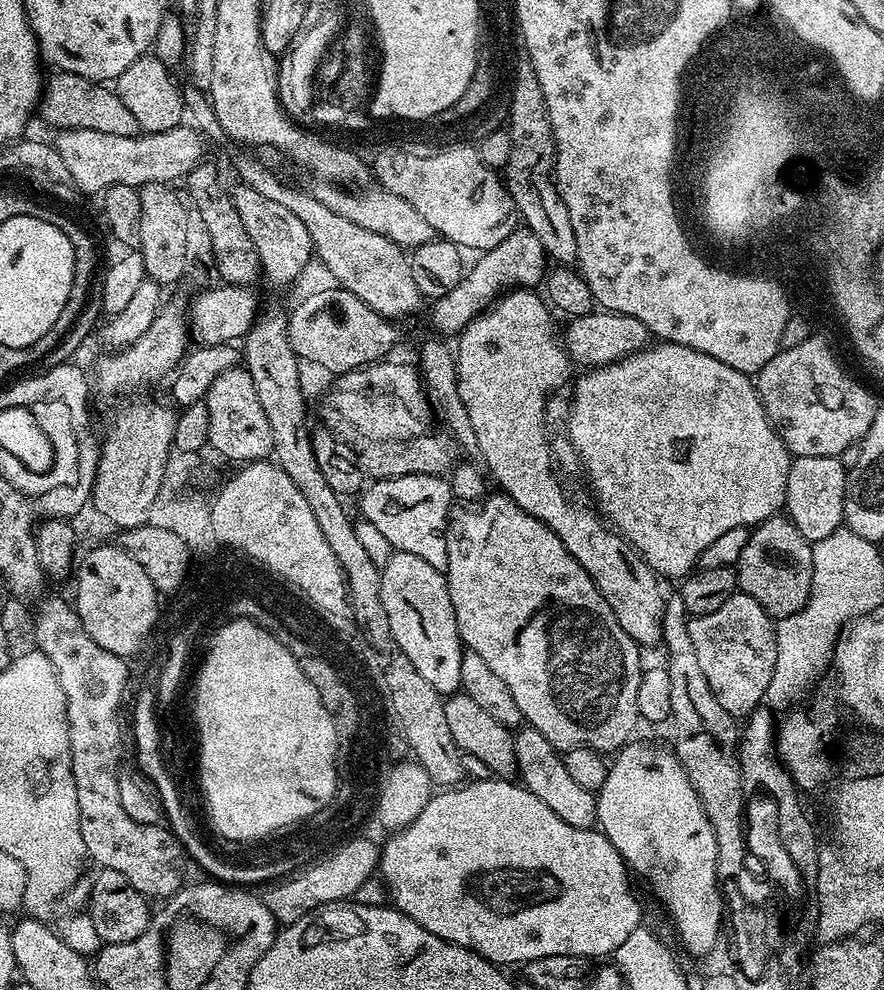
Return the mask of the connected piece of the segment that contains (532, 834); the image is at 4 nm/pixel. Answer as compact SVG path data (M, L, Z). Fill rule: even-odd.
M489 778L486 780L472 780L461 783L459 786L440 790L428 801L426 810L410 822L410 826L402 828L400 832L389 835L380 848L379 875L387 887L387 895L391 903L402 914L414 918L418 926L430 930L430 934L438 934L438 938L448 940L463 948L469 948L471 952L477 952L480 956L492 961L497 966L519 965L532 959L544 958L546 955L576 955L585 958L592 956L611 957L618 950L622 942L634 930L641 927L640 904L632 893L633 877L628 871L628 865L624 863L618 850L604 837L604 833L590 828L570 826L546 806L530 790L519 782L513 782L508 778Z

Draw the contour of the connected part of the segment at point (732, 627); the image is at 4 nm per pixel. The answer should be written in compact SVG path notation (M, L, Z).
M741 592L731 595L718 610L711 614L691 617L690 638L697 651L698 666L706 677L715 698L722 708L737 718L749 715L761 705L767 695L769 682L773 677L774 662L777 661L775 623L768 612L754 598Z

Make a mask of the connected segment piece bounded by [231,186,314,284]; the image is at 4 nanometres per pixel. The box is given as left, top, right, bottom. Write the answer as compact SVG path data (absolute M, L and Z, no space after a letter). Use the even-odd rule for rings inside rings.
M245 186L231 189L232 201L238 210L238 218L242 218L242 226L246 226L246 234L250 234L250 242L254 242L254 250L258 250L260 270L263 279L272 284L288 284L312 260L313 246L310 234L301 219L296 218L285 206L280 206L269 198L264 198L257 191Z

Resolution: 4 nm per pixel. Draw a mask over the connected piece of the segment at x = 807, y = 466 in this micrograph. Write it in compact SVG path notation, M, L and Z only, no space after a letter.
M798 456L793 459L786 478L786 515L810 542L834 534L844 524L844 499L848 474L839 456Z

